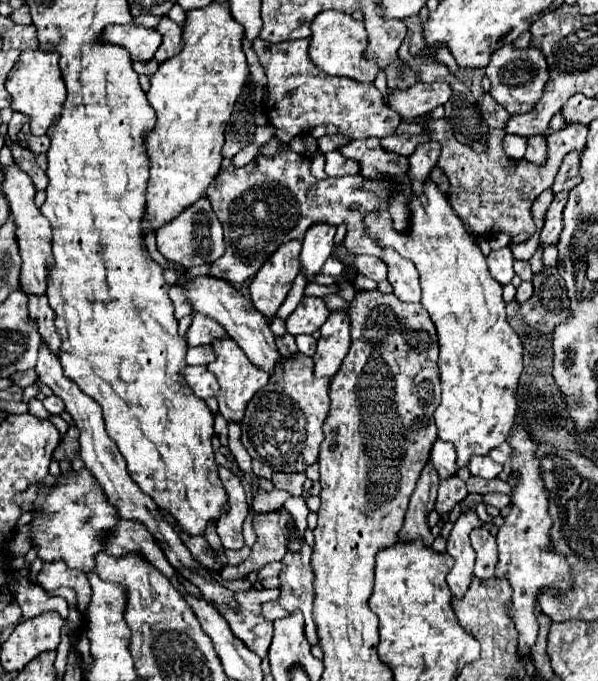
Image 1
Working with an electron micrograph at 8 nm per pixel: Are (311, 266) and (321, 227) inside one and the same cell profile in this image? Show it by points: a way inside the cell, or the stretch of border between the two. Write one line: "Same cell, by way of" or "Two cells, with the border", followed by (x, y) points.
Same cell, by way of (310, 249)

